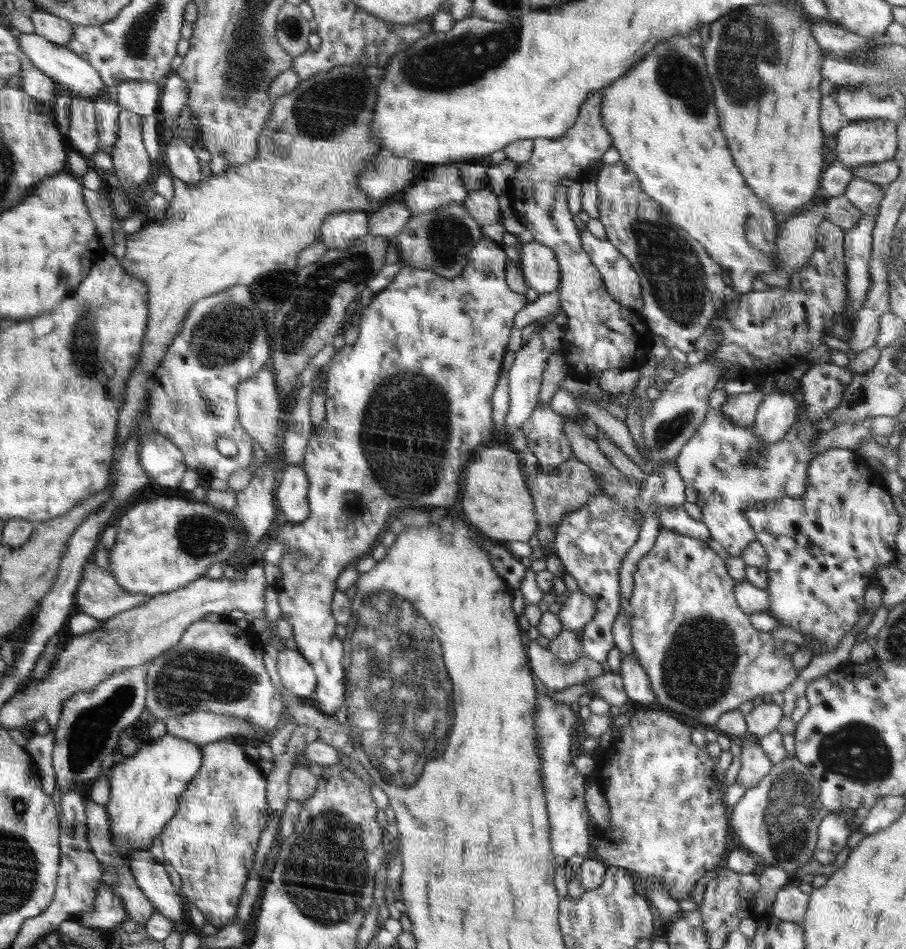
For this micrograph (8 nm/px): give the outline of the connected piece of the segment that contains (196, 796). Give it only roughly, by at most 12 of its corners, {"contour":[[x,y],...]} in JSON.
{"contour":[[243,746],[202,762],[160,833],[180,894],[234,922],[267,826]]}

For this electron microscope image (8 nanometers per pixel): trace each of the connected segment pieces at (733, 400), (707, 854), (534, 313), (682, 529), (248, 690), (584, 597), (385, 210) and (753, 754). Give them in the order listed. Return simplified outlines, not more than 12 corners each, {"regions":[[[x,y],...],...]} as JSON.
{"regions":[[[758,390],[729,395],[719,410],[751,427],[764,397]],[[637,712],[595,762],[598,861],[676,901],[724,863],[724,775]],[[557,291],[535,297],[514,317],[514,330],[561,311]],[[680,506],[655,510],[663,528],[711,540],[708,527]],[[224,618],[147,665],[151,720],[207,711],[278,730],[263,644]],[[580,590],[554,608],[562,628],[579,633],[594,618],[592,598]],[[402,202],[375,207],[368,214],[368,233],[392,237],[412,217]],[[759,742],[743,746],[736,781],[752,788],[773,765]]]}

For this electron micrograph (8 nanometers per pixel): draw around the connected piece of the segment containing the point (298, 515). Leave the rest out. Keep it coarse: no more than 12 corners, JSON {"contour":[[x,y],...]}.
{"contour":[[300,463],[279,474],[275,496],[288,523],[308,518]]}

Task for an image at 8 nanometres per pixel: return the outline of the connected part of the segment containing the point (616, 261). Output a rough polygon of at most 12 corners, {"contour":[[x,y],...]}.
{"contour":[[608,239],[580,240],[614,300],[642,309],[640,279]]}

